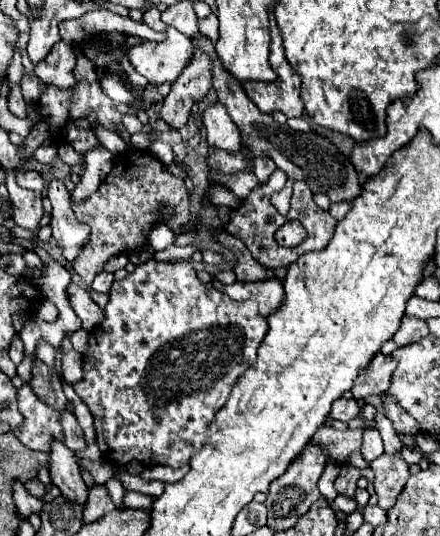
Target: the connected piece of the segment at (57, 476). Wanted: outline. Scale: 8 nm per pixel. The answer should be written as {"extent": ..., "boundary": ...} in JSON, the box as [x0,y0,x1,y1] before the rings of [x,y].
{"extent":[49,442,87,502],"boundary":[[[53,442],[49,450],[49,476],[61,494],[71,502],[87,502],[87,486],[81,480],[75,452],[71,452],[63,442]]]}

